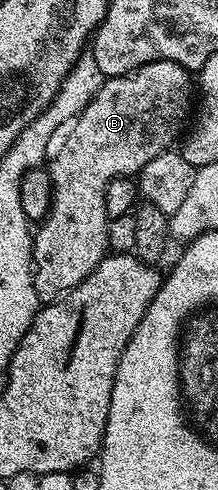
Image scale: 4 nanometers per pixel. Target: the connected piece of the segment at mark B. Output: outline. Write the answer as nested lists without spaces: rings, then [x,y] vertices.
[[[154,61],[126,73],[124,77],[108,77],[104,80],[101,91],[93,95],[91,102],[66,130],[68,133],[63,146],[54,150],[49,161],[53,183],[51,209],[45,220],[34,230],[31,246],[33,283],[40,302],[50,303],[64,297],[95,270],[97,263],[101,263],[108,256],[109,218],[105,211],[107,185],[118,177],[137,175],[145,167],[145,163],[149,163],[149,159],[157,159],[157,155],[168,152],[174,146],[171,144],[180,140],[192,113],[193,77],[184,65],[172,61]]]

